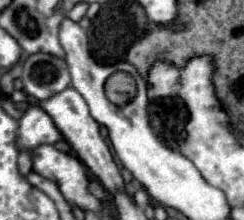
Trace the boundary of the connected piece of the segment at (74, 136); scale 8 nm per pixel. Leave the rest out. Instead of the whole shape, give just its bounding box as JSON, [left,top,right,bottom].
[28,88,126,198]

